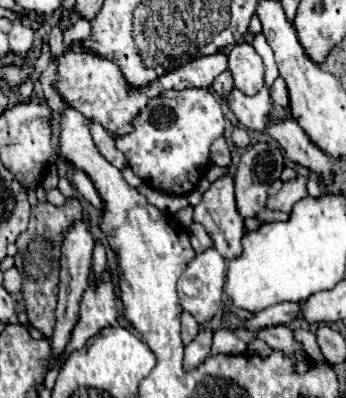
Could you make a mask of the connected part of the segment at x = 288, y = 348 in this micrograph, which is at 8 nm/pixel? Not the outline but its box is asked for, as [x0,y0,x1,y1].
[256,326,308,372]

